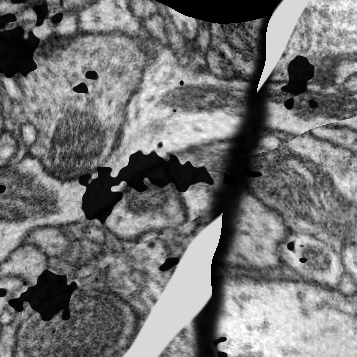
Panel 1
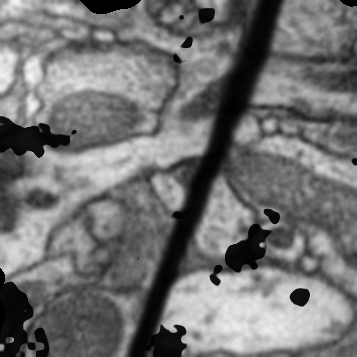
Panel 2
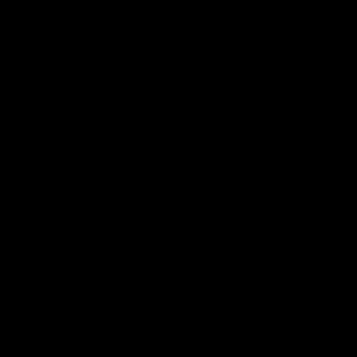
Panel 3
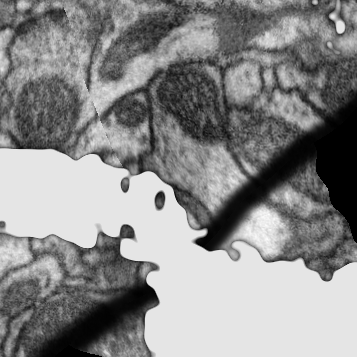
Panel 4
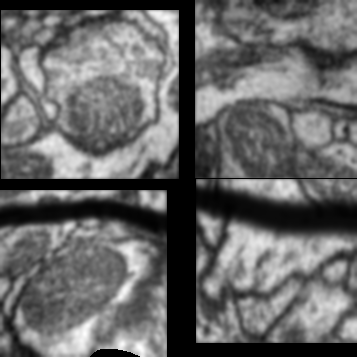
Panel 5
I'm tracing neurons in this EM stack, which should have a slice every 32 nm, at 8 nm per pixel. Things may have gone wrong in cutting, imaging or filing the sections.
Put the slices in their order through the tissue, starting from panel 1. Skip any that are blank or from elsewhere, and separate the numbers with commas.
1, 2, 5, 4

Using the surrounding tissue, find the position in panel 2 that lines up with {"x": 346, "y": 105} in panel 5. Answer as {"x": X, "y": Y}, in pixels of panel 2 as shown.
{"x": 273, "y": 104}

